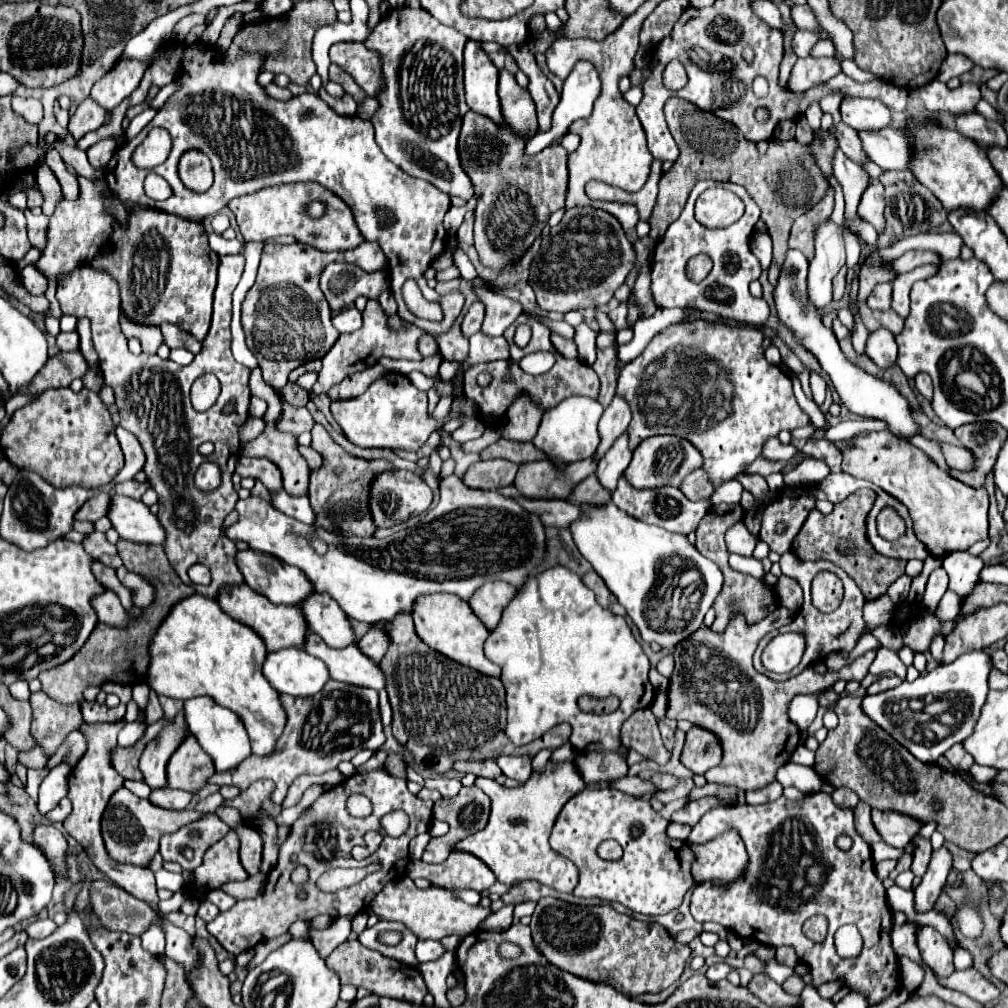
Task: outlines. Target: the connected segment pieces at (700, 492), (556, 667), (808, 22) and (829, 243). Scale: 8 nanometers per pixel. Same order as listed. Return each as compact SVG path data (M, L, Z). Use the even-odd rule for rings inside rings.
M702 470L692 472L692 474L684 480L682 492L684 492L690 500L698 500L698 498L706 498L706 496L712 496L712 494L714 494L714 492L710 492L710 482L706 480L706 472L702 472Z
M556 566L556 568L550 568L534 578L530 578L526 582L526 588L520 588L518 590L518 596L514 598L514 602L510 602L510 608L506 608L504 612L504 618L502 618L502 624L498 624L498 628L494 628L486 640L486 658L492 660L494 664L498 664L502 668L502 676L500 680L504 682L506 686L506 692L508 692L508 726L506 726L506 734L508 738L516 744L516 746L526 746L530 742L534 742L534 736L536 734L544 734L544 728L552 728L554 724L560 724L560 722L568 722L572 726L572 736L570 736L570 744L574 746L576 752L616 752L620 754L622 758L628 756L628 748L622 744L620 740L620 726L626 722L626 718L632 716L632 712L636 712L638 708L648 708L654 700L654 686L650 684L648 680L648 670L650 670L650 662L648 662L648 656L642 652L642 646L636 642L636 638L632 636L632 630L628 628L626 620L622 616L616 616L608 610L604 610L596 600L594 600L594 592L590 588L586 588L580 580L580 576L576 576L574 572L562 568L562 566ZM580 696L590 696L590 698L608 698L608 696L618 696L620 700L620 706L618 710L614 710L612 714L586 714L586 712L580 712L578 708L578 698Z
M804 4L804 6L792 6L790 8L790 14L792 14L792 20L794 20L794 24L798 28L818 28L822 32L822 28L814 20L814 14L810 12L810 6L808 4Z
M828 220L816 232L816 254L808 272L808 300L816 308L826 308L832 302L832 278L844 262L842 230Z

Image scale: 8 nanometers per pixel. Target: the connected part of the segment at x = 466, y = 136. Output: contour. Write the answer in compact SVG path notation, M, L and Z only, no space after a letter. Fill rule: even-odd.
M466 112L460 132L460 156L480 196L474 210L474 246L480 262L494 270L514 270L532 242L544 230L550 214L566 206L568 152L562 146L548 146L536 156L522 156L522 140L514 132L502 132L492 120Z

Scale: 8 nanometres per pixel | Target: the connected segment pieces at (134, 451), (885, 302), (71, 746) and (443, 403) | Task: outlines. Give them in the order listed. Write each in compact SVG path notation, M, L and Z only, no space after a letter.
M118 426L118 428L116 428L116 436L118 436L120 446L122 446L122 450L124 450L126 466L122 468L122 472L120 472L110 484L102 486L102 488L99 488L99 491L111 492L116 484L134 478L134 476L144 468L144 462L146 462L142 444L138 442L138 438L136 438L132 432L126 432L124 428Z
M882 282L882 284L876 284L876 288L868 296L866 304L870 310L888 310L890 308L890 296L892 296L892 284Z
M74 730L74 732L68 734L68 738L64 740L64 744L58 748L58 752L48 760L48 768L54 768L64 758L72 766L74 762L78 762L82 758L84 750L86 750L86 736L82 736L80 730Z
M441 396L432 417L437 420L446 420L451 410L452 399L449 396Z

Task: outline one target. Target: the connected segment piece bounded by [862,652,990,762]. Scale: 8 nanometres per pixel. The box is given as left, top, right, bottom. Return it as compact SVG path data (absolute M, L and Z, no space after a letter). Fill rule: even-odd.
M968 652L950 664L940 664L932 672L922 674L914 682L902 682L898 688L880 694L866 694L862 698L864 714L886 730L894 740L906 746L918 760L936 762L956 742L964 742L978 722L988 696L990 656L986 652ZM938 700L938 706L934 706ZM952 710L956 728L946 724L940 716Z

